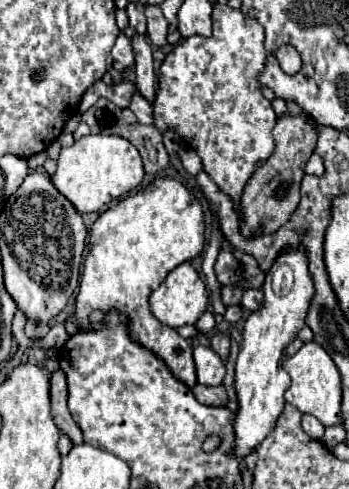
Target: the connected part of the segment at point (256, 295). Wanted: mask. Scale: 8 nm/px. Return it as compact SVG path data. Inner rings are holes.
M254 288L244 290L242 306L244 306L244 308L248 308L250 312L256 312L258 308L262 308L262 290L254 290Z

